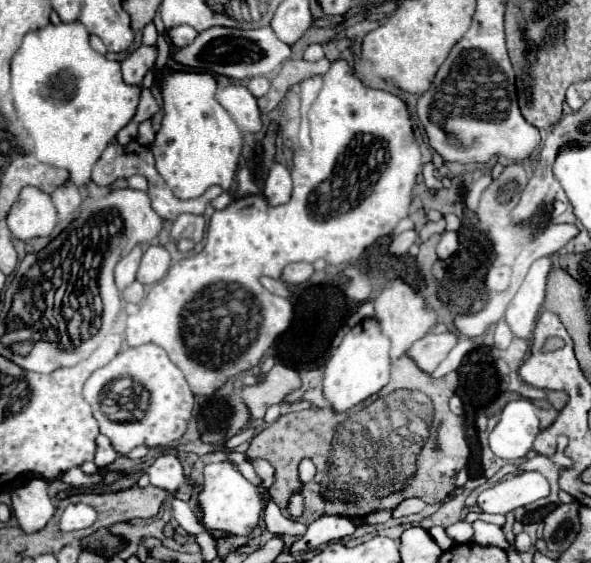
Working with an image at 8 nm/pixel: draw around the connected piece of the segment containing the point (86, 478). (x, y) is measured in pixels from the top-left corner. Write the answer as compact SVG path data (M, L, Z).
M81 469L75 471L67 471L67 475L63 475L61 481L73 485L73 487L81 487L81 485L97 485L105 479L105 475L85 475Z

